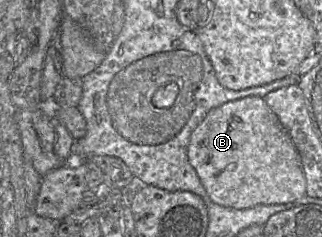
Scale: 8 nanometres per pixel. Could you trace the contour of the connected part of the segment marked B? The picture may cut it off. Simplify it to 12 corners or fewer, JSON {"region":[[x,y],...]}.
{"region":[[262,97],[211,109],[187,157],[211,201],[306,194],[299,153]]}

